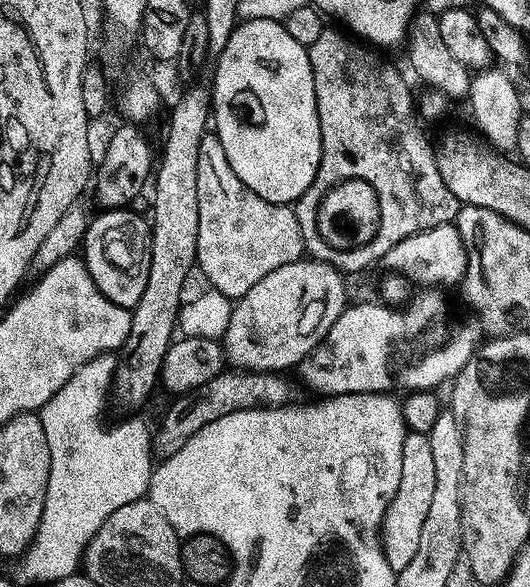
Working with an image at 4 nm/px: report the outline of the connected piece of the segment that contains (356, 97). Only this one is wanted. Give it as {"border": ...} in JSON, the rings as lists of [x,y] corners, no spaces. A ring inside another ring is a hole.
{"border":[[[337,27],[324,29],[319,39],[307,47],[311,75],[315,79],[321,158],[311,187],[303,191],[295,208],[305,253],[312,260],[324,261],[332,269],[350,275],[380,262],[395,243],[421,229],[450,224],[457,216],[459,202],[439,175],[434,146],[413,122],[415,101],[409,98],[400,71],[368,44],[346,35],[340,28],[333,28]],[[344,181],[362,181],[368,192],[375,195],[373,207],[377,215],[367,233],[371,235],[371,245],[363,249],[357,245],[357,251],[355,247],[337,244],[336,240],[328,241],[317,226],[322,200]]]}

